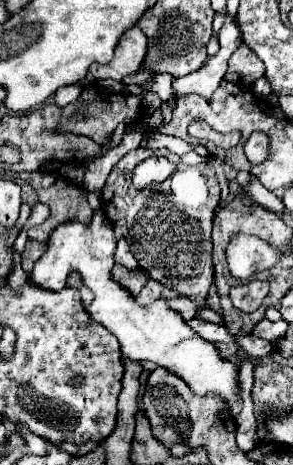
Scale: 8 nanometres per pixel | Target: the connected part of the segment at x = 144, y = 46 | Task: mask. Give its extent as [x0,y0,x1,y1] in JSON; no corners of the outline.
[90,26,148,80]

